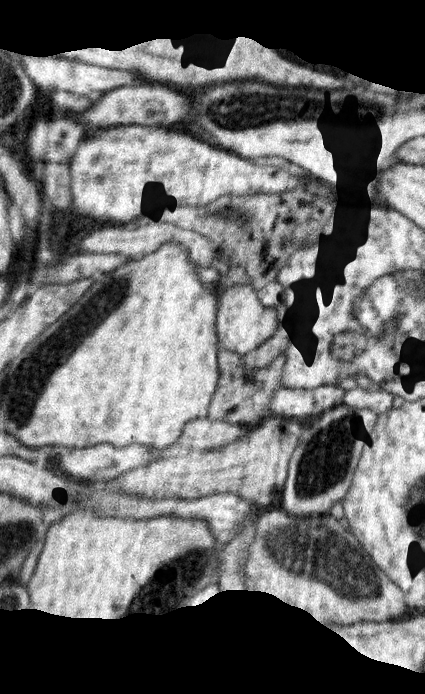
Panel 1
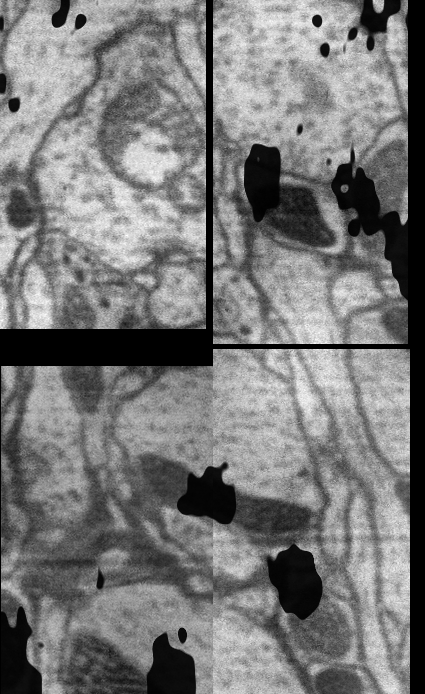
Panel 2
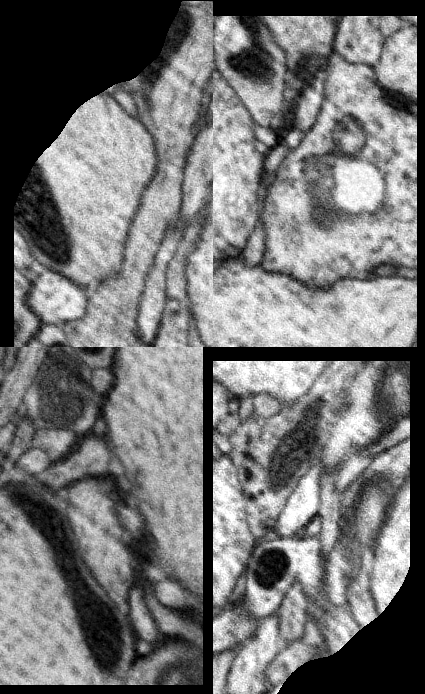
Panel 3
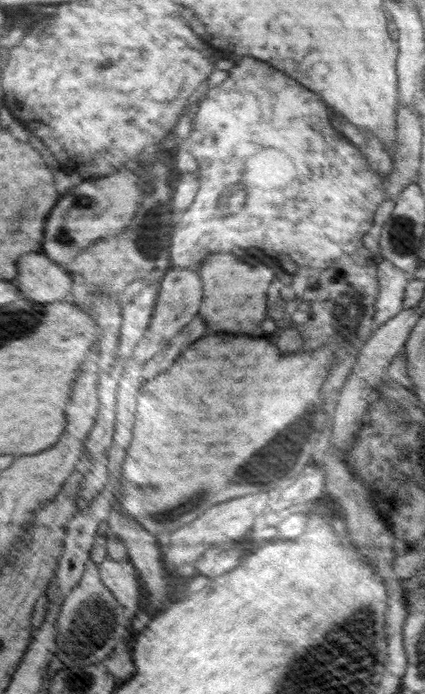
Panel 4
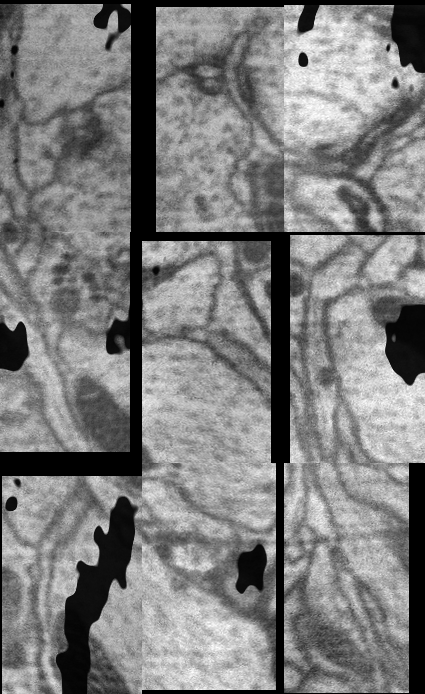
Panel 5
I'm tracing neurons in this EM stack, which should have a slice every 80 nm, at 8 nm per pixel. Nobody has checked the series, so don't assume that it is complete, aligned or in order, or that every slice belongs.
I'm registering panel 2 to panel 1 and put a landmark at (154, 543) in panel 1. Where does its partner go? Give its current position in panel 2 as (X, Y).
(398, 368)

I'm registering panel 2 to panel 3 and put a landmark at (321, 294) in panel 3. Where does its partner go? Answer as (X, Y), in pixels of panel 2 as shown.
(111, 50)

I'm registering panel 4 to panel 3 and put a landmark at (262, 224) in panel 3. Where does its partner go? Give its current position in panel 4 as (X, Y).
(216, 83)

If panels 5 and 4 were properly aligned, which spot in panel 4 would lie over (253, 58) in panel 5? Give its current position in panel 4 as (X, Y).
(180, 51)

